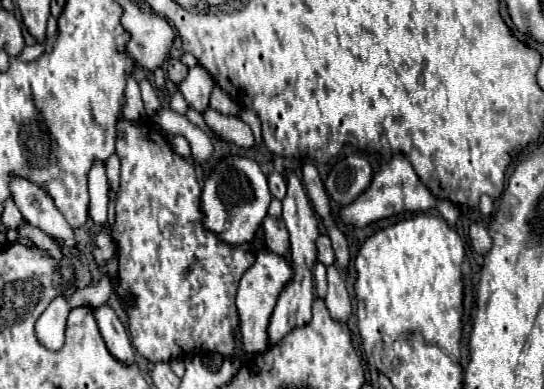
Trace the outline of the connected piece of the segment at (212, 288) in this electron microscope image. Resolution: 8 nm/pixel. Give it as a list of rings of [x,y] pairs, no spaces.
[[[120,117],[116,155],[122,165],[120,193],[116,199],[116,223],[112,231],[118,245],[120,275],[116,293],[128,315],[132,345],[152,363],[182,359],[194,351],[210,351],[230,357],[236,349],[234,331],[238,327],[238,311],[234,305],[236,287],[242,273],[254,261],[254,249],[250,245],[230,247],[218,241],[214,233],[202,229],[200,183],[196,179],[196,171],[160,133],[148,133],[144,123]]]

